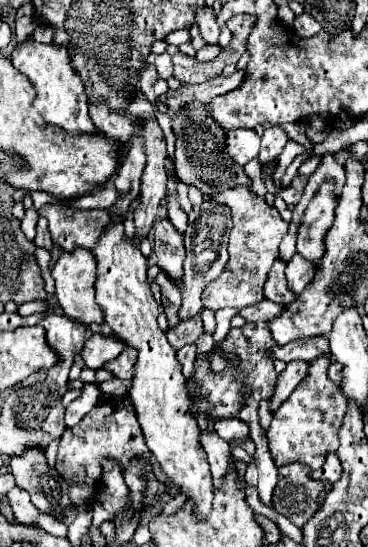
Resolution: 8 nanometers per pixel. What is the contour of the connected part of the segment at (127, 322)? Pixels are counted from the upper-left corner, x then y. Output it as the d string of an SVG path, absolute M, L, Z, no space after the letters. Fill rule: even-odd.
M122 222L108 224L102 230L92 254L98 262L96 302L104 312L104 320L114 334L126 338L126 344L138 350L138 362L134 366L134 380L128 396L136 408L136 418L142 426L146 446L156 456L164 474L190 496L190 502L196 506L196 514L202 518L212 506L210 466L200 444L198 424L190 414L192 400L182 376L182 366L176 360L176 350L168 344L166 334L156 322L160 306L152 298L146 282L148 262L138 246L132 244L132 238L124 236Z

